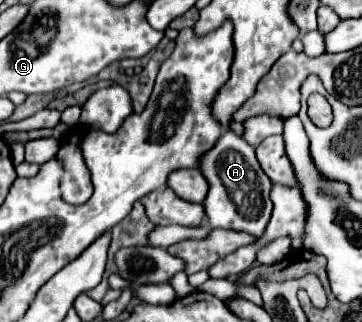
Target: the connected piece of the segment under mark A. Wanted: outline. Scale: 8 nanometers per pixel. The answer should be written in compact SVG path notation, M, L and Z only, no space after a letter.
M225 131L221 139L217 139L217 143L207 151L207 155L201 155L199 169L209 183L207 197L203 199L207 223L211 227L245 231L255 237L263 235L273 211L273 203L269 201L269 191L273 183L263 173L255 157L255 149L245 143L243 137L235 135L233 131Z

